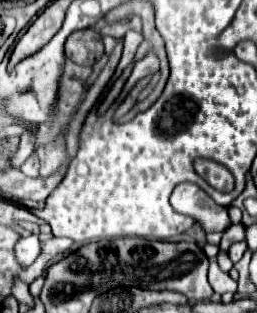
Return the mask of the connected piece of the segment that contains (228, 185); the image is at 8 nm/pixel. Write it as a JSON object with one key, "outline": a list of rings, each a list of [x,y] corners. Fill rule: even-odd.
{"outline":[[[197,159],[195,161],[195,171],[213,188],[221,192],[231,192],[234,188],[235,179],[233,179],[231,171],[217,161]]]}

